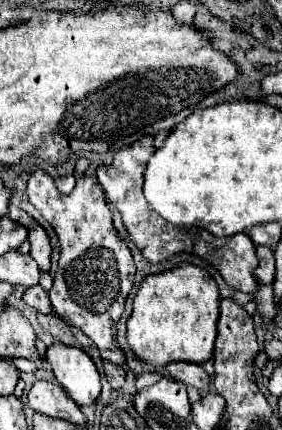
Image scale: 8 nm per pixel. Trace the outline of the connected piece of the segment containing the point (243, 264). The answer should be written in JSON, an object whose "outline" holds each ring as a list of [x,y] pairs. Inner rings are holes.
{"outline":[[[145,135],[133,145],[119,149],[113,155],[111,165],[97,167],[97,179],[101,187],[105,189],[105,195],[111,201],[111,207],[121,213],[123,225],[127,227],[131,241],[141,249],[145,259],[149,259],[151,263],[165,261],[167,257],[179,251],[195,253],[203,257],[205,261],[209,261],[211,265],[215,265],[227,285],[243,293],[255,293],[259,287],[259,283],[253,279],[253,271],[257,267],[257,255],[255,255],[255,245],[247,233],[237,233],[233,237],[213,237],[205,229],[197,229],[197,227],[189,227],[189,231],[181,231],[177,225],[167,223],[165,219],[161,219],[161,215],[157,215],[157,211],[149,207],[143,195],[143,173],[145,173],[145,165],[149,157],[155,153],[153,141],[155,141],[153,135]]]}

